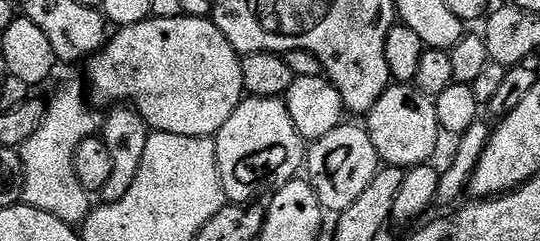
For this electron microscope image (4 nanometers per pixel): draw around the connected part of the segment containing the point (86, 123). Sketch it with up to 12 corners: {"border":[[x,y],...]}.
{"border":[[75,80],[47,99],[19,148],[24,202],[84,223],[90,192],[75,175],[94,138],[86,90]]}

